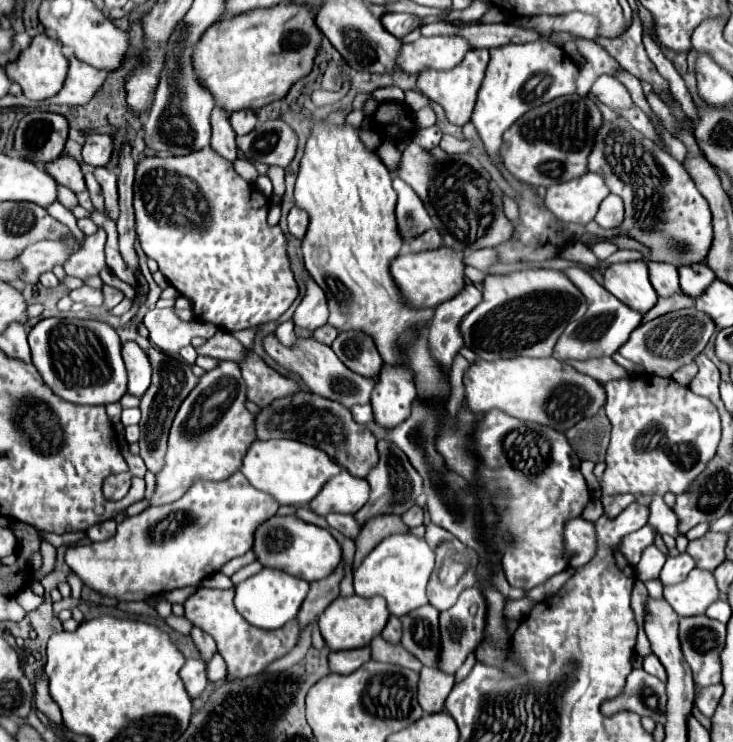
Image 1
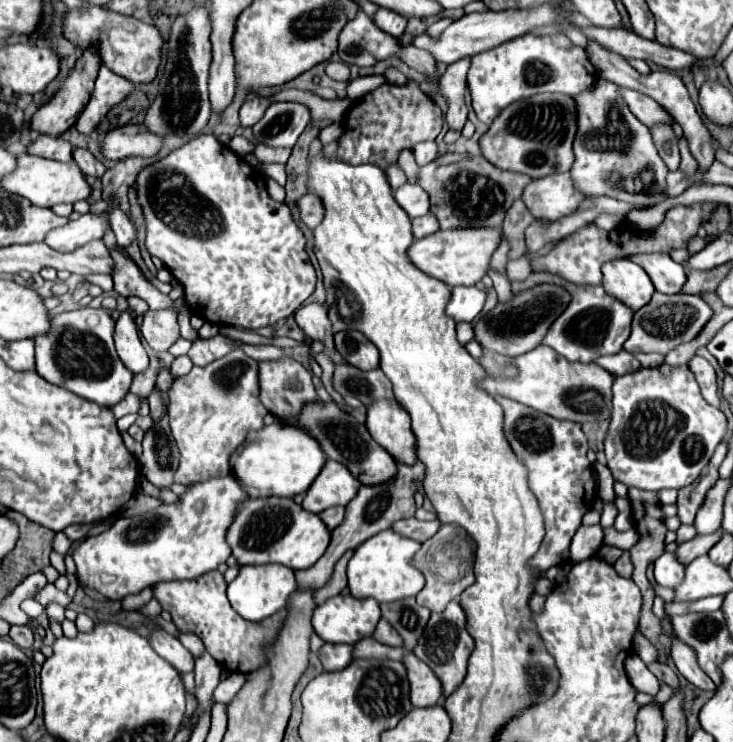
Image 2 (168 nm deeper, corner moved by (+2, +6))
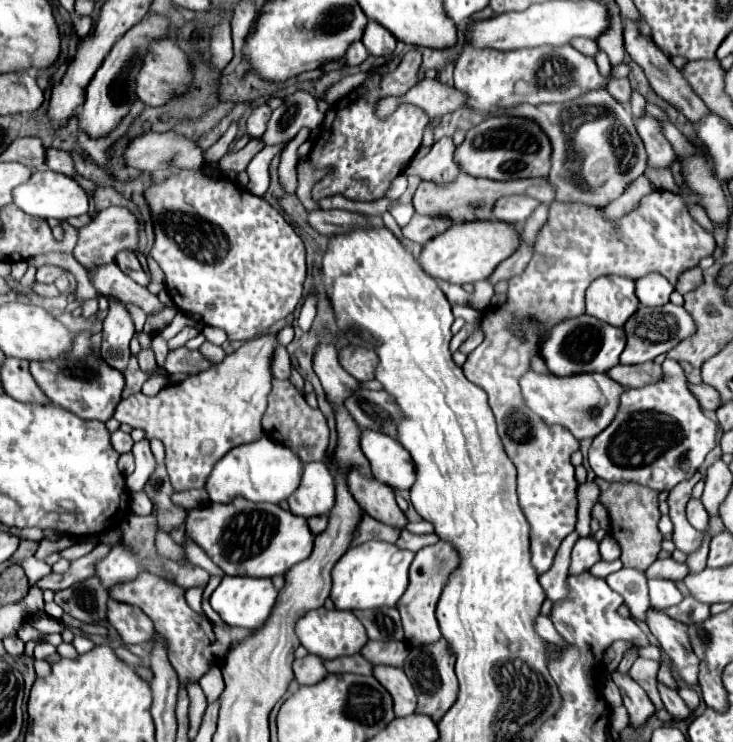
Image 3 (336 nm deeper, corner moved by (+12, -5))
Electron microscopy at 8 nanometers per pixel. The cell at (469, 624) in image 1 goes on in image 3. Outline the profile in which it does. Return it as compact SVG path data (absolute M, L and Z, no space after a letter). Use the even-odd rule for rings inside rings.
M444 637L436 643L426 643L422 647L412 647L406 661L404 661L404 667L402 667L404 673L408 675L408 679L412 681L412 685L416 687L418 713L426 713L434 721L442 719L442 715L448 711L448 707L456 701L456 691L458 691L458 683L456 683L456 675L454 675L456 655L448 649L450 647L448 647L448 641Z

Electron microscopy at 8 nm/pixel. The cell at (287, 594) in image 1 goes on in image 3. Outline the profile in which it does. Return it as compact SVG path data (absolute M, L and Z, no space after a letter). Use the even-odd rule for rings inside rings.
M224 577L218 589L210 597L212 609L226 621L228 625L234 627L244 627L244 629L260 629L264 621L268 619L274 601L276 601L278 591L272 585L272 579L256 579L256 577Z

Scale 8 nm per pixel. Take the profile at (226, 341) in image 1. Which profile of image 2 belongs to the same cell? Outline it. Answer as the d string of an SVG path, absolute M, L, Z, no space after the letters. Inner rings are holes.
M244 344L242 350L252 356L254 360L280 360L282 358L282 348L278 346L250 346Z

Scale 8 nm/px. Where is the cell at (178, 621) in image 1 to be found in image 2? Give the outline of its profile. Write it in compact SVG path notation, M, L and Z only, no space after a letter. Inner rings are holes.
M180 634L178 640L192 652L194 660L196 660L196 656L200 656L200 654L204 652L204 644L198 640L198 636L192 636L192 634Z

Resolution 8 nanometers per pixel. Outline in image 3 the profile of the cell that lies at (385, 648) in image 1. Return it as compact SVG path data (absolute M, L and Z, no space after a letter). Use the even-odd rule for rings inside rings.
M360 653L348 655L348 657L338 657L332 661L326 661L328 673L360 673L360 675L372 675L374 665L364 659Z

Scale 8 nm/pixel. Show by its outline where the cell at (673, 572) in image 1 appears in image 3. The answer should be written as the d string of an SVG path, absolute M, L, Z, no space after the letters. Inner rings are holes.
M648 579L648 589L650 589L650 603L654 609L666 609L684 599L676 583L668 579Z

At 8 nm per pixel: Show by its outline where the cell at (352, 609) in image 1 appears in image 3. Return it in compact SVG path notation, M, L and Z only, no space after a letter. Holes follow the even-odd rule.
M314 609L308 615L304 615L298 623L296 623L296 635L300 639L300 643L308 649L308 653L320 655L322 659L336 659L342 655L352 655L358 653L364 643L368 641L364 625L358 621L358 617L352 611L338 611L338 609Z

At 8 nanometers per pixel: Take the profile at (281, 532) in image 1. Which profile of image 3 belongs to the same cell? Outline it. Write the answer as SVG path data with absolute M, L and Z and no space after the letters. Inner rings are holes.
M236 499L226 505L196 507L186 517L186 533L208 553L226 575L274 577L286 575L296 563L310 557L314 535L304 517L296 517L272 503L248 503Z

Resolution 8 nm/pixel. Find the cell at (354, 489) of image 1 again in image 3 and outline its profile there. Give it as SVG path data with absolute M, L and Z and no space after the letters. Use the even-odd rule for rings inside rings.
M326 463L304 465L300 487L288 497L290 511L300 517L328 515L336 503L336 485Z

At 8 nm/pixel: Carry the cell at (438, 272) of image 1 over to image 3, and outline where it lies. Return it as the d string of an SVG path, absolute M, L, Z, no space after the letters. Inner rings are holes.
M460 223L460 227L448 227L444 233L430 239L418 257L420 267L434 279L442 279L454 285L476 283L488 279L492 271L508 259L518 247L518 229L506 223Z

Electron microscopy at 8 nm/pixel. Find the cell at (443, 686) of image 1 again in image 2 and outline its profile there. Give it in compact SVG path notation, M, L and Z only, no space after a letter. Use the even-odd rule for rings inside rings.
M406 652L402 664L408 670L412 706L416 708L436 706L442 700L442 684L436 678L436 674L424 662L420 662L412 652Z

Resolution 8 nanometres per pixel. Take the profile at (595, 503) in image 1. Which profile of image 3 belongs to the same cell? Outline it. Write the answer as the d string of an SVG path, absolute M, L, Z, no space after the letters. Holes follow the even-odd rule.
M572 531L560 545L560 551L556 553L554 565L550 567L550 571L546 571L540 577L540 585L544 587L544 593L550 601L560 601L566 597L566 577L568 577L568 559L570 559L570 551L574 547L574 543L578 541L578 533Z

